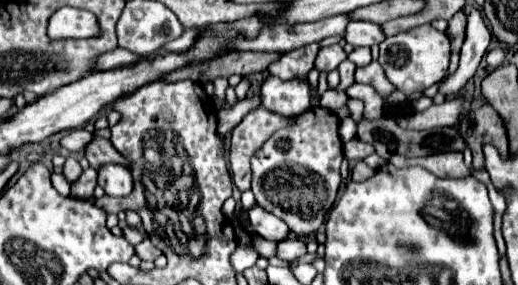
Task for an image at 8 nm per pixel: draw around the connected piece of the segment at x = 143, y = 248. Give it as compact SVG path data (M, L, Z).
M149 239L141 241L139 245L135 245L135 253L137 253L137 257L143 259L143 261L155 261L155 259L161 255L161 251L159 251Z

